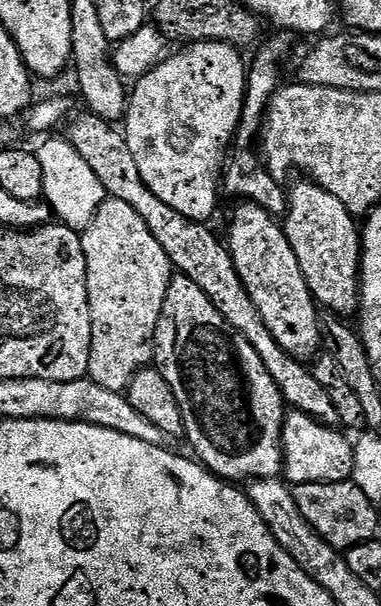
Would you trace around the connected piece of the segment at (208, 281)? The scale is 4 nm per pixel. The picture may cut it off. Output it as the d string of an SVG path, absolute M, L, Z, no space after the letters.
M84 114L80 120L74 120L70 121L71 145L75 147L77 154L81 154L81 158L85 158L85 162L89 162L93 174L101 178L101 186L105 186L108 197L126 202L127 205L133 206L133 210L137 210L137 214L141 214L141 218L145 218L149 234L153 234L153 238L161 242L161 250L165 250L165 254L170 258L172 269L178 275L197 282L197 286L205 290L205 298L209 298L209 302L217 306L217 314L221 314L221 318L229 322L233 331L244 336L249 346L257 350L261 362L265 362L265 370L269 370L273 382L277 382L277 390L281 390L284 405L296 412L304 412L323 424L338 425L337 406L333 406L329 390L325 390L321 382L317 382L314 371L304 361L290 356L277 342L277 338L269 334L269 326L265 326L257 306L253 306L249 290L245 290L237 274L237 266L233 266L233 258L227 250L226 243L220 237L218 240L210 232L207 224L198 224L196 220L177 214L173 206L165 206L165 202L161 202L161 198L157 198L153 190L145 186L141 173L137 170L136 159L126 144L124 133L118 127L112 126L99 116L90 114Z

